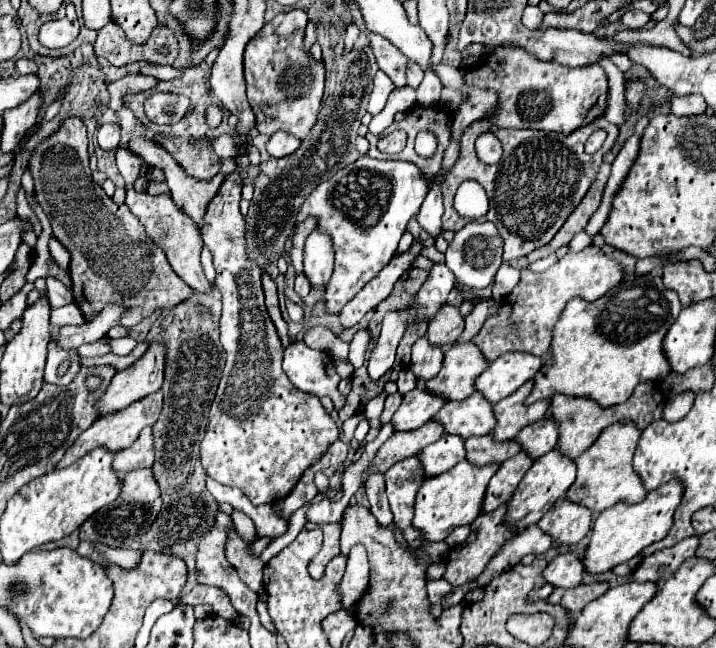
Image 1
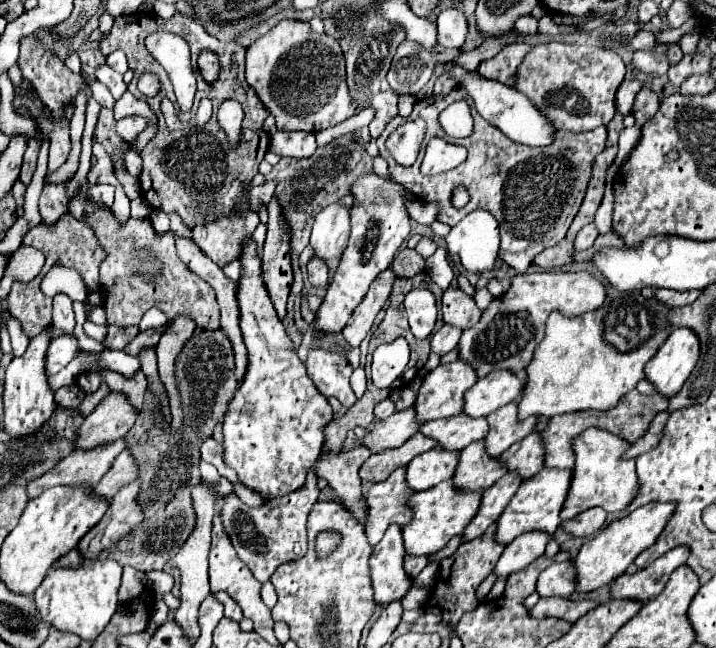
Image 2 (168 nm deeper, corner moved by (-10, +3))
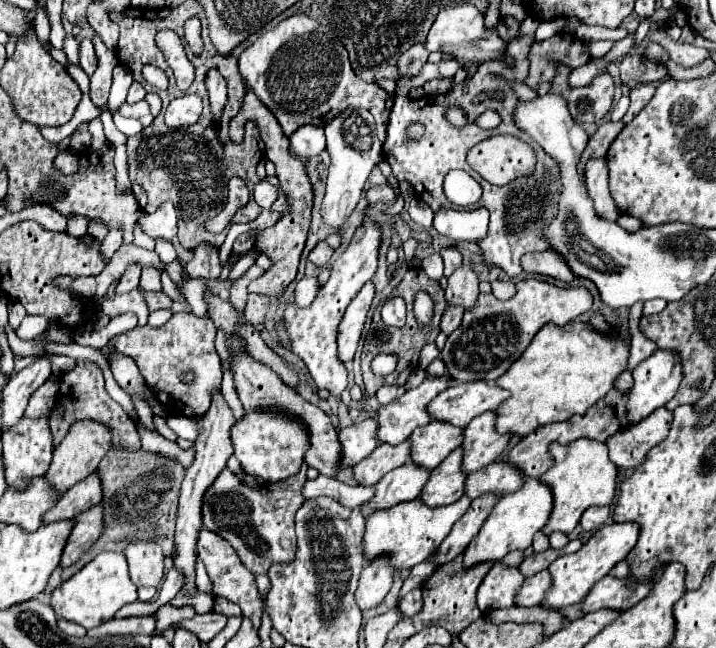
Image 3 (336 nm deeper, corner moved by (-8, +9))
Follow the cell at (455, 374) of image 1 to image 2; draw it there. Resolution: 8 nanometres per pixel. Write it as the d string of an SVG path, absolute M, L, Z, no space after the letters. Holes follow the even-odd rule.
M455 361L439 365L429 371L415 401L415 417L419 423L447 419L459 415L463 407L463 395L477 381L473 367Z

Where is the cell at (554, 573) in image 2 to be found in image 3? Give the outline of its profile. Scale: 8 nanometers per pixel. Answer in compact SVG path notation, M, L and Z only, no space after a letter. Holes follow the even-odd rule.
M547 569L535 573L533 577L525 579L525 583L521 585L521 593L517 593L517 605L525 605L525 607L539 605L545 599L551 585L553 585L553 579Z

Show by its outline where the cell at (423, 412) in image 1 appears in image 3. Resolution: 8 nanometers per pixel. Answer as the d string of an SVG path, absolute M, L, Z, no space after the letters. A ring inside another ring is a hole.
M377 417L365 419L361 423L353 423L351 427L345 427L345 429L339 429L339 441L343 447L341 461L345 467L359 463L363 457L367 457L369 453L373 453L373 449L379 447L377 429L379 429Z

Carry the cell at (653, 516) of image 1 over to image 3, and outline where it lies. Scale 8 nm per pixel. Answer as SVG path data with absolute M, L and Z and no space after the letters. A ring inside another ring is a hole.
M629 521L629 523L607 523L599 531L595 531L589 537L589 541L577 553L557 557L549 565L549 573L553 577L553 587L545 595L543 603L549 609L563 609L567 605L583 601L585 595L591 591L591 587L601 577L605 577L619 561L623 561L629 555L633 545L637 545L637 537L639 537L639 527L635 525L635 521Z

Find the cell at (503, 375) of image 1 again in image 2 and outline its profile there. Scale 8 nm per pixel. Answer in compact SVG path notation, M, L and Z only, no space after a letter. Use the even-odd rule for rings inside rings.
M491 371L487 377L479 379L463 397L463 413L469 417L485 417L499 407L519 399L523 393L525 379L513 375L511 371Z

